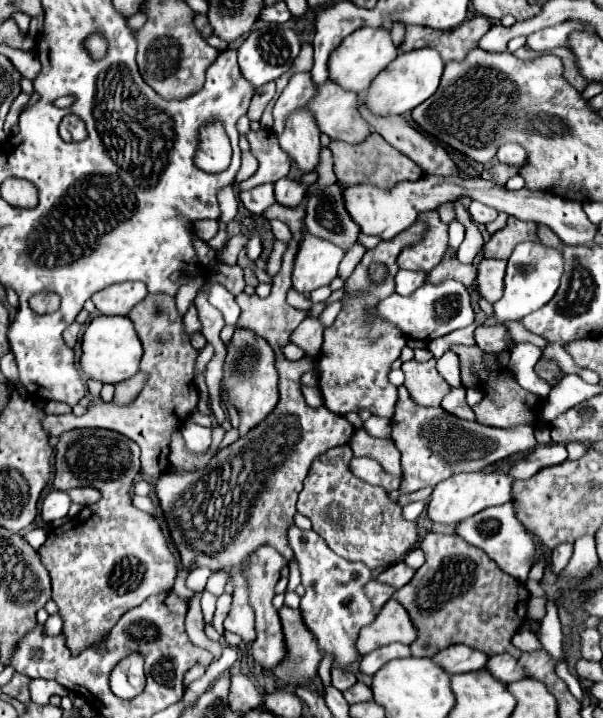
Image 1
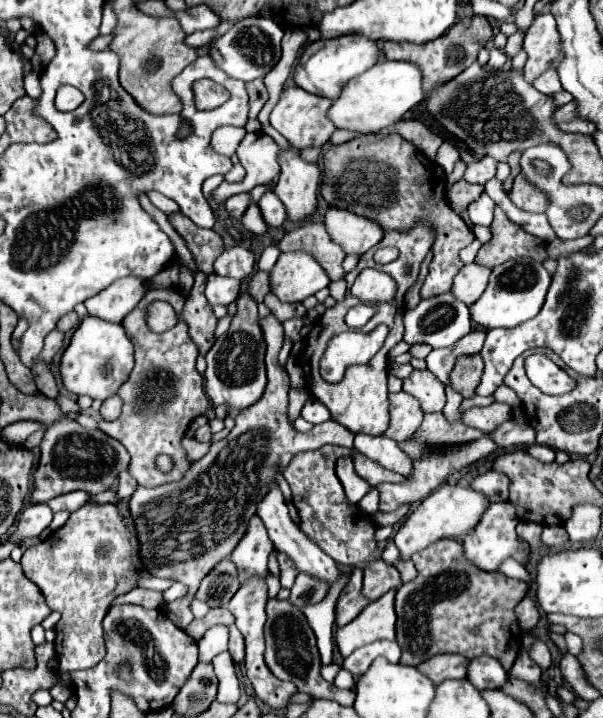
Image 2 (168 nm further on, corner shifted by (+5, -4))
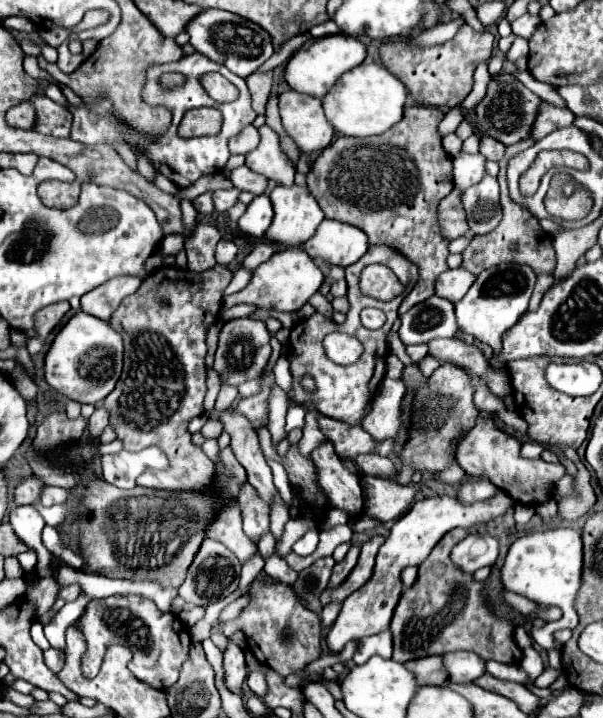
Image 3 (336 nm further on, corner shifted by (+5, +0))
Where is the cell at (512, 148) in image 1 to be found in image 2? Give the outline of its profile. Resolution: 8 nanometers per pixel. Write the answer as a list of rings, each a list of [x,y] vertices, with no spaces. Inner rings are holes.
[[[484,156],[468,164],[464,172],[464,180],[472,184],[486,184],[496,174],[496,160],[492,156]]]

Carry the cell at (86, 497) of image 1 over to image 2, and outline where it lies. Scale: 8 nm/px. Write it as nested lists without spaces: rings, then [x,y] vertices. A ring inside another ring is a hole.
[[[70,492],[70,494],[62,494],[58,498],[52,498],[48,502],[48,506],[52,508],[52,512],[58,512],[58,510],[68,510],[68,512],[74,512],[78,510],[80,506],[84,506],[84,502],[88,500],[88,494],[86,492]]]

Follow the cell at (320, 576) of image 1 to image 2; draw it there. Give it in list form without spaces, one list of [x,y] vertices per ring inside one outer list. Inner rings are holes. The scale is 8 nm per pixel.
[[[270,484],[270,488],[268,488],[268,494],[258,502],[258,516],[262,518],[262,522],[264,522],[264,526],[266,526],[266,530],[268,530],[268,534],[270,534],[270,540],[274,542],[274,546],[280,550],[280,552],[286,552],[292,560],[294,560],[294,564],[296,564],[296,568],[300,570],[300,572],[310,572],[310,574],[314,574],[316,578],[320,578],[320,580],[324,580],[324,582],[328,582],[328,584],[334,584],[334,580],[338,578],[338,564],[322,550],[322,548],[318,548],[294,522],[292,522],[292,518],[290,518],[290,514],[288,514],[288,506],[286,506],[286,502],[284,502],[284,496],[282,496],[282,492],[280,492],[280,488],[276,486],[276,484]]]

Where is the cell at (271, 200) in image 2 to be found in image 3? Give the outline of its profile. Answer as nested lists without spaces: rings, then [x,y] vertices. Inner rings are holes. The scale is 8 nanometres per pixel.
[[[260,194],[248,204],[248,210],[238,220],[238,226],[242,232],[248,232],[250,236],[260,238],[270,228],[272,216],[274,216],[274,208],[272,208],[270,198],[266,194]]]

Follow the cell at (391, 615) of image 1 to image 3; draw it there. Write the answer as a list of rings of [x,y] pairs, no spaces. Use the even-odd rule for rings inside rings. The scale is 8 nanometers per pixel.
[[[502,490],[500,496],[482,502],[472,502],[472,504],[466,504],[458,496],[448,496],[448,494],[418,500],[402,518],[394,522],[390,530],[390,538],[386,538],[386,542],[382,544],[376,556],[376,568],[374,568],[374,576],[370,578],[370,584],[362,586],[358,592],[350,594],[342,602],[342,612],[338,614],[334,626],[326,634],[328,648],[332,652],[340,652],[350,640],[360,640],[378,634],[382,630],[388,630],[394,608],[402,594],[400,570],[412,564],[420,564],[446,532],[454,528],[474,528],[476,524],[486,524],[502,516],[510,508],[510,504],[514,504],[514,500],[510,500],[510,496],[506,496],[506,492]]]

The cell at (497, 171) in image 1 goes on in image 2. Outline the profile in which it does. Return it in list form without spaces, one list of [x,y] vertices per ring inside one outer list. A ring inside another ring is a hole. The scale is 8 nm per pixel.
[[[464,180],[454,182],[454,184],[450,186],[450,190],[448,190],[448,200],[450,200],[452,210],[454,210],[458,216],[462,216],[462,214],[466,212],[468,204],[474,202],[474,200],[482,194],[482,190],[484,190],[484,186],[478,186],[478,184],[468,184],[468,182],[464,182]]]

